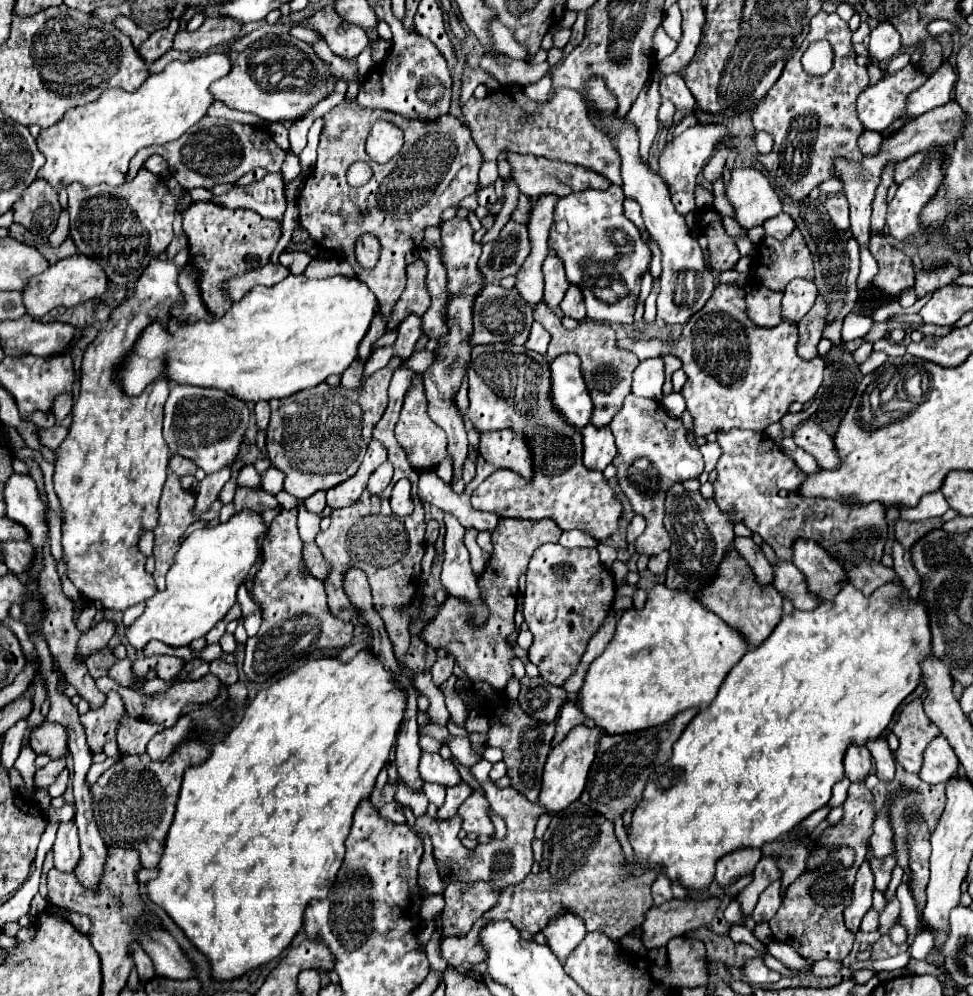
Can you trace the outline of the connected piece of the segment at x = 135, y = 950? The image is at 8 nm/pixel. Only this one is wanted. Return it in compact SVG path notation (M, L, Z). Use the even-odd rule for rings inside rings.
M134 942L131 946L134 963L139 977L145 980L150 980L155 977L154 966L149 956L139 945L139 943Z

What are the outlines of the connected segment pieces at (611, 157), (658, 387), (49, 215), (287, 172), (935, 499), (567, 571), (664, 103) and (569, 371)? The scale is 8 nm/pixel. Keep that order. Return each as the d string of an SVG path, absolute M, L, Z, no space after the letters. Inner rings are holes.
M518 82L498 86L484 98L472 96L462 106L462 116L468 128L472 130L474 142L484 154L484 164L480 168L478 180L480 188L492 186L499 177L498 168L495 166L498 154L504 150L544 156L566 164L578 164L606 176L612 184L622 184L618 164L620 158L614 146L610 144L610 140L606 140L606 136L602 136L602 132L592 126L590 118L586 116L586 106L582 104L580 94L570 88L554 88L550 100L538 102L526 96L524 86Z
M650 358L638 364L634 370L634 384L632 392L642 398L660 400L664 384L664 362L662 358Z
M34 180L30 188L22 194L22 200L14 206L14 222L22 224L26 230L30 230L36 236L48 238L54 228L60 214L60 202L58 194L46 180Z
M288 152L288 154L286 154L286 160L284 160L284 166L282 166L284 180L288 182L288 180L296 178L300 172L302 172L302 168L300 168L300 158L298 158L298 154Z
M930 492L922 496L922 500L916 506L898 506L900 518L916 522L916 520L926 520L934 516L942 516L948 510L948 502L940 492Z
M544 544L534 552L526 576L524 590L524 620L534 636L528 650L530 662L538 666L542 678L554 686L564 686L564 682L576 672L582 654L586 652L588 640L600 630L606 620L608 606L614 598L614 576L610 570L602 568L596 548L562 548L560 544Z
M662 98L661 105L658 111L658 118L663 126L667 126L668 129L673 124L673 115L675 111L676 109L672 102L670 102L670 100Z
M562 354L552 364L552 400L564 418L584 428L590 422L592 400L580 372L580 358L574 354Z

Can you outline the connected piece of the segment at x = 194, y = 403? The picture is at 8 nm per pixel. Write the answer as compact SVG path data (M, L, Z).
M174 384L164 404L164 440L172 454L190 458L206 474L218 472L234 464L242 438L248 430L250 408L244 400L230 396L218 388L198 388L190 384Z

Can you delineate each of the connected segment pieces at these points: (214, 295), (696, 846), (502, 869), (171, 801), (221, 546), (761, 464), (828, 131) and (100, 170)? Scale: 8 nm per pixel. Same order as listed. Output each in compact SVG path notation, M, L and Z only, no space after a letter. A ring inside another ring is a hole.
M214 202L188 204L182 210L182 220L190 248L188 262L200 272L200 294L208 312L218 318L218 314L224 314L232 306L232 300L222 284L230 280L230 276L246 274L270 262L270 256L280 240L280 224L258 216L256 212L230 210Z
M842 580L842 588L838 596L834 598L834 602L820 600L816 610L810 610L810 612L794 610L792 614L782 616L780 624L766 638L766 642L762 642L758 648L748 650L742 656L742 660L728 672L710 708L700 710L694 716L694 720L686 726L682 736L674 742L674 756L666 764L662 764L658 770L658 784L656 782L646 784L644 800L640 802L638 810L634 810L632 834L628 836L638 856L636 866L646 866L656 870L664 866L670 880L678 878L688 890L704 890L714 878L716 860L722 858L724 854L738 848L746 848L746 846L762 848L766 842L774 842L786 836L804 818L808 818L812 812L828 804L828 800L832 798L832 786L844 778L842 760L844 760L846 748L850 748L852 744L864 746L868 740L878 738L888 728L896 708L920 684L920 676L922 676L920 662L922 662L922 656L926 656L926 652L930 650L932 650L930 648L930 616L926 616L926 600L922 600L922 596L918 598L908 596L900 580L898 584L886 584L886 588L878 588L874 596L862 596L862 592L858 592L858 588L854 588L848 580Z
M482 760L474 768L470 768L470 772L482 784L482 788L486 790L486 796L490 800L490 808L498 816L504 818L504 822L508 826L506 840L496 840L494 838L490 844L480 844L476 850L466 850L462 846L462 842L458 840L458 830L460 830L460 824L462 824L462 820L458 816L454 816L450 820L432 820L430 816L422 816L422 818L416 818L414 828L418 832L424 832L424 834L430 836L432 846L434 846L434 856L436 856L436 862L438 862L438 868L440 868L442 874L448 868L452 868L454 870L454 878L460 878L460 880L466 880L466 882L470 882L470 880L488 880L488 882L492 882L498 888L506 888L506 886L518 884L532 870L532 864L534 864L534 854L532 854L534 826L536 826L536 820L546 810L540 804L534 804L534 802L526 800L526 796L522 796L512 786L504 788L504 790L496 788L496 784L488 778L490 764L486 764L486 760Z
M192 738L182 744L164 762L154 762L150 756L124 756L106 770L94 784L94 814L102 838L108 846L136 848L142 856L142 866L152 868L164 852L164 842L174 820L174 808L186 768L198 766L208 758L208 744Z
M246 508L226 524L198 528L188 534L176 554L174 568L166 574L166 590L146 600L144 614L126 630L128 642L142 650L150 640L160 640L168 646L188 646L192 640L206 636L234 606L236 590L260 558L266 536L268 526L264 518Z
M732 430L728 434L720 432L718 436L722 456L716 464L718 478L714 482L714 500L724 512L734 508L734 520L744 522L752 532L760 534L778 558L792 558L790 546L796 538L816 540L832 556L840 554L854 564L860 564L864 558L882 558L888 526L884 520L884 506L880 502L856 506L842 500L798 496L798 488L802 486L802 480L806 480L806 474L766 432ZM780 490L788 490L788 496L780 496Z
M816 14L802 46L786 62L780 78L754 110L754 128L766 130L774 136L774 150L766 156L760 154L758 158L776 178L776 184L794 200L808 196L810 190L824 180L836 178L834 168L838 160L844 158L850 162L862 162L864 158L858 148L858 136L864 132L864 128L856 118L856 98L868 88L868 72L866 66L856 64L856 52L850 36L852 30L844 20L840 20L838 14ZM818 40L830 42L830 46L836 50L830 72L822 76L808 74L800 62L804 50Z
M220 52L202 54L188 62L174 60L162 72L150 74L142 82L142 86L134 92L108 90L94 104L70 108L70 112L66 112L62 122L42 130L40 136L36 138L38 150L46 156L46 164L40 168L38 176L46 178L54 188L58 188L60 182L64 182L64 184L80 182L86 188L90 188L94 184L102 184L102 182L106 182L110 186L122 184L124 176L128 172L128 162L140 148L152 146L152 144L168 144L172 140L178 140L190 126L194 126L196 122L200 122L206 116L206 110L214 102L214 96L210 96L210 84L214 80L226 76L226 72L230 72L230 64L232 64L232 60Z

